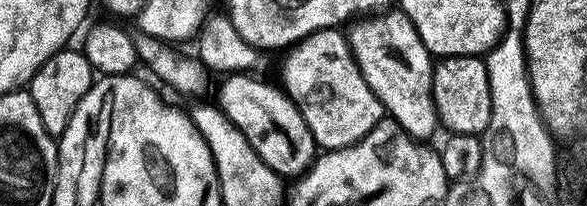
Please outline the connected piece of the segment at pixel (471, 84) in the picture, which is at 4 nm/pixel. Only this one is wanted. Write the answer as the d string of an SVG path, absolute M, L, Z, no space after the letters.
M452 54L444 57L442 60L434 63L431 72L431 95L435 101L435 113L439 115L439 121L445 127L448 126L448 131L451 134L474 134L476 136L482 135L486 131L487 126L491 122L491 93L489 92L489 76L487 75L487 64L482 57L474 54Z

